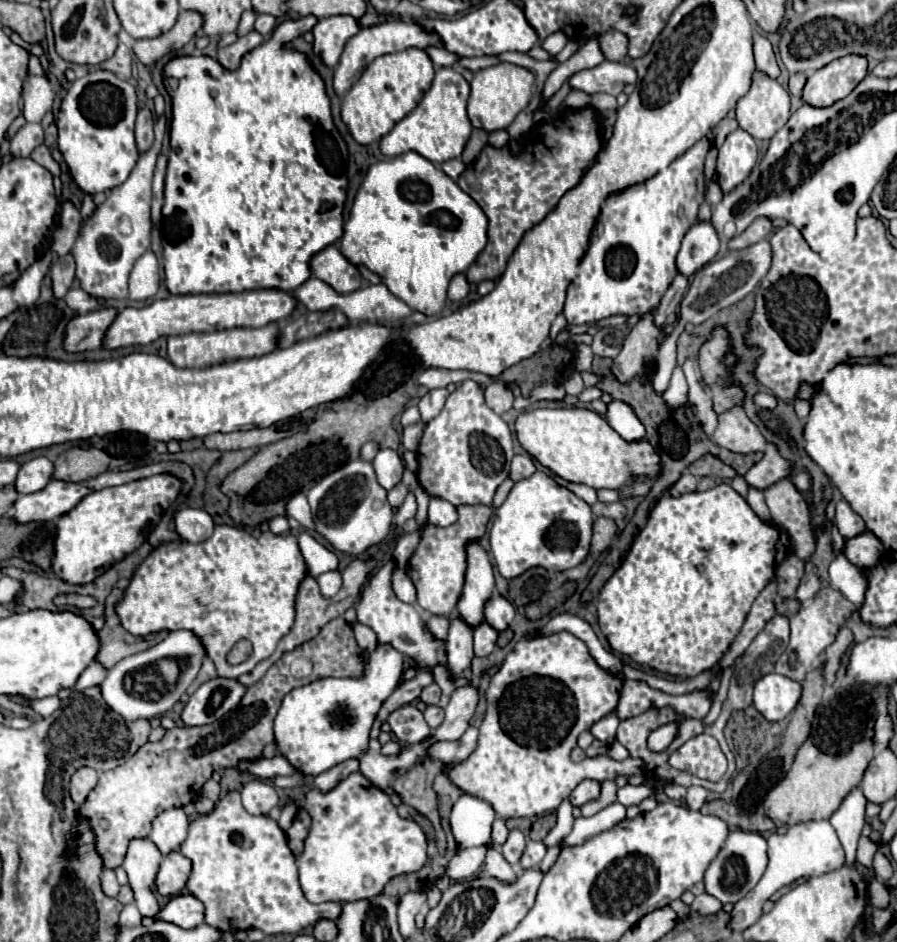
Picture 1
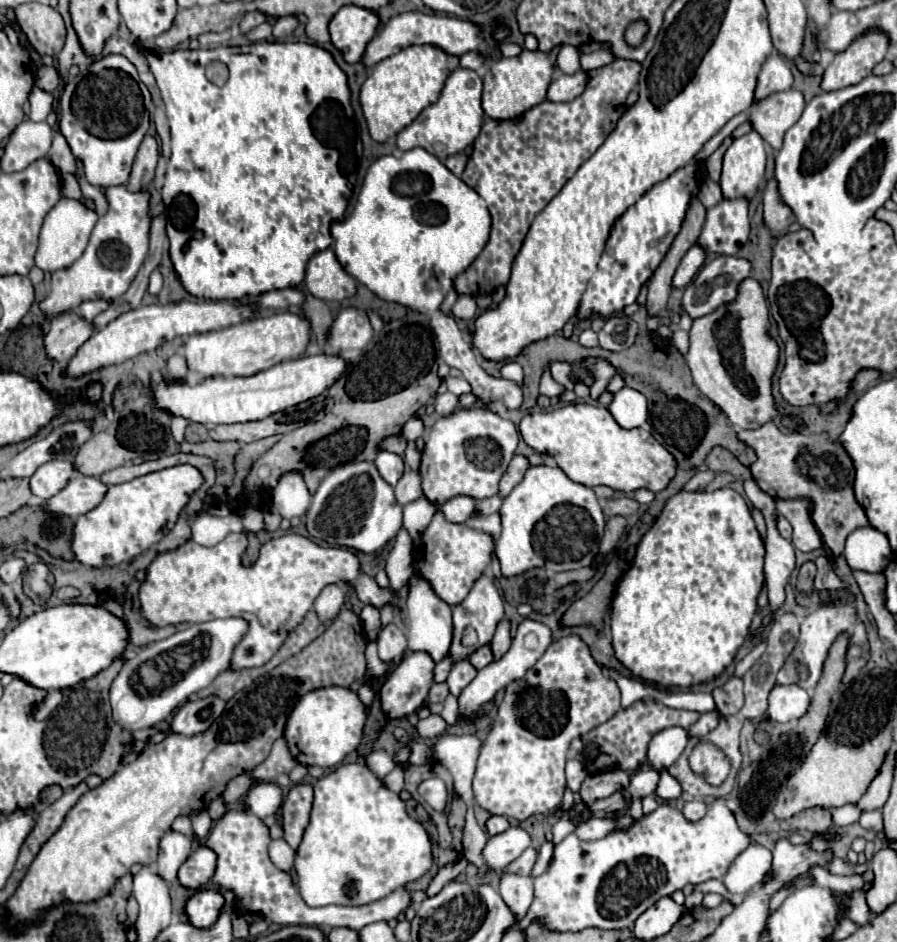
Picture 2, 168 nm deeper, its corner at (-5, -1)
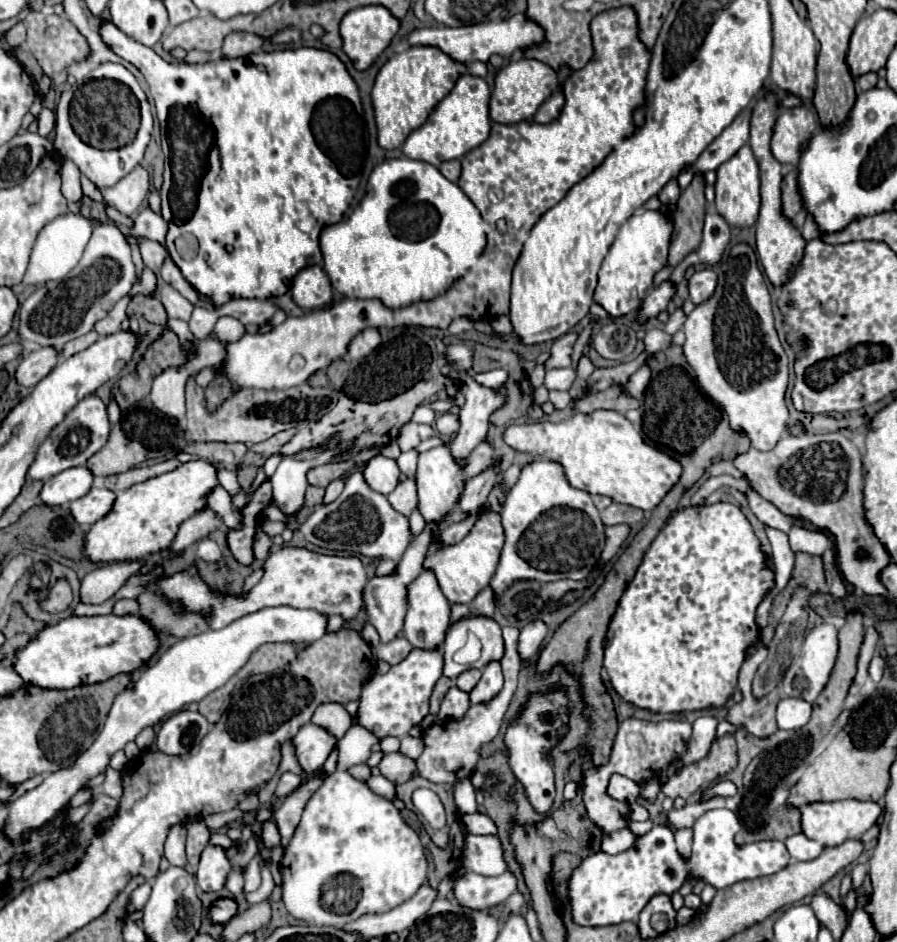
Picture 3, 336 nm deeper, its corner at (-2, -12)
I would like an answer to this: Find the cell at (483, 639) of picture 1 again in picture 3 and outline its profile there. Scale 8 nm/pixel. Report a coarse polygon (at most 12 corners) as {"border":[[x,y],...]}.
{"border":[[471,668],[457,678],[457,686],[471,692],[481,678],[481,670]]}

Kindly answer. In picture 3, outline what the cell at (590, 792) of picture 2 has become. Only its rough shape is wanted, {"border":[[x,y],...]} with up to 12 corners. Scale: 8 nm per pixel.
{"border":[[613,774],[607,794],[615,800],[633,804],[639,784]]}

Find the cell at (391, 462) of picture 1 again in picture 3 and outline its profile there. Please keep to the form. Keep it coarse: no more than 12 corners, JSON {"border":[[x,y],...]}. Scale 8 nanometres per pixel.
{"border":[[373,456],[363,472],[379,494],[391,494],[399,482],[397,462]]}

